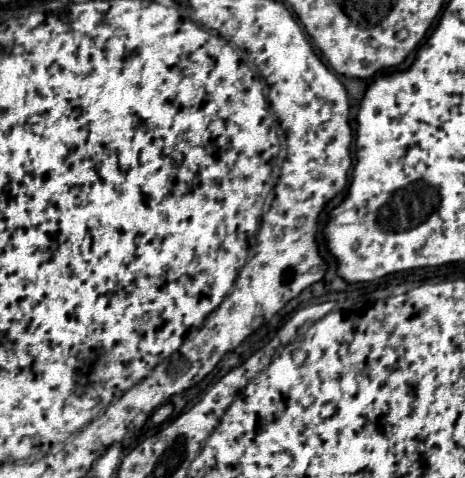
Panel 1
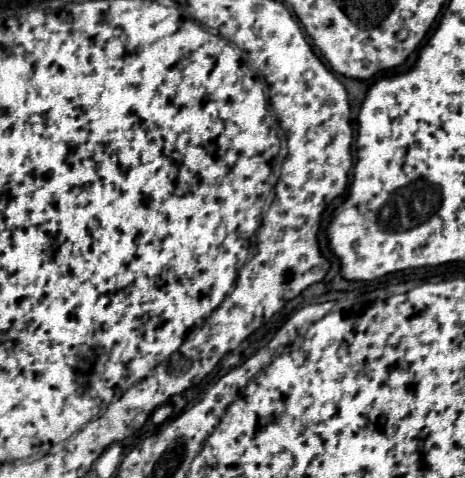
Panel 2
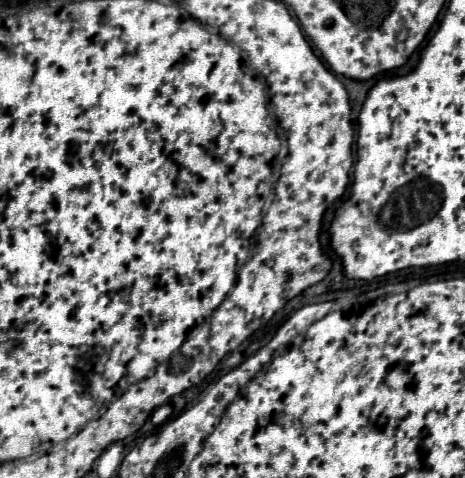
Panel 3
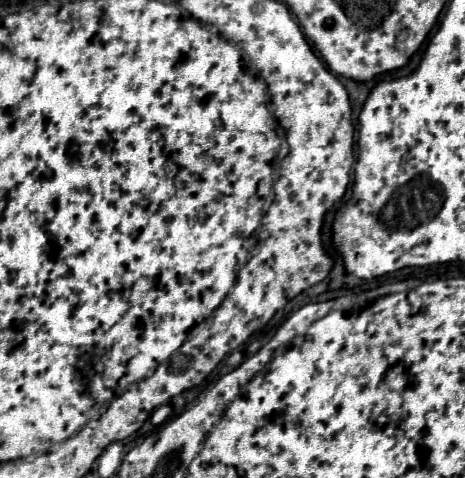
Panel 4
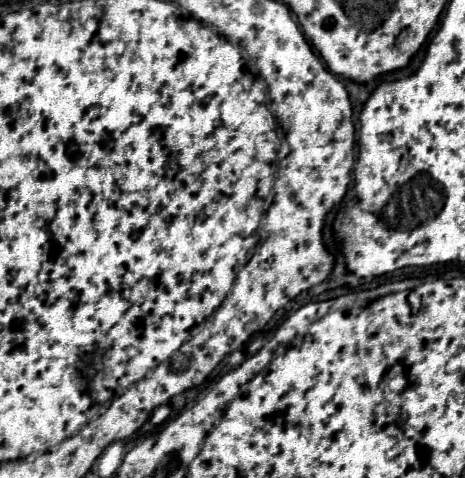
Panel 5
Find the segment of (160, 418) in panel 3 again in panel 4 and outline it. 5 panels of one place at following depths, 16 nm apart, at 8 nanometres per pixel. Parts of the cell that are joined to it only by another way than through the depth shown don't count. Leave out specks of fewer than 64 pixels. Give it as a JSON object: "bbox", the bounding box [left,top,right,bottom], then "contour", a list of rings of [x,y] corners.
{"bbox":[150,404,172,426],"contour":[[[169,404],[158,407],[151,415],[150,421],[153,425],[160,426],[164,424],[172,414],[172,407]]]}

